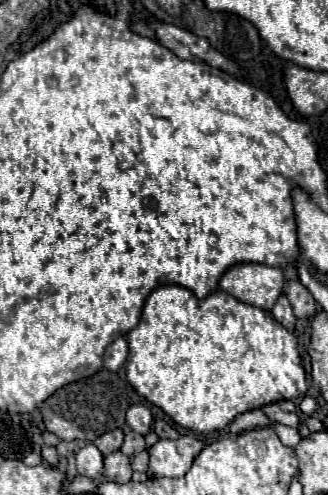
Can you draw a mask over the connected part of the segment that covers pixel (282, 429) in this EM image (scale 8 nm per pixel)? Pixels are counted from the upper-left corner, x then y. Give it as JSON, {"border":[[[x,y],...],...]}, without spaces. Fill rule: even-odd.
{"border":[[[274,423],[272,429],[276,429],[280,441],[282,441],[286,447],[296,447],[296,445],[300,443],[300,433],[298,433],[298,429],[286,427],[286,425],[282,425],[282,423]]]}

